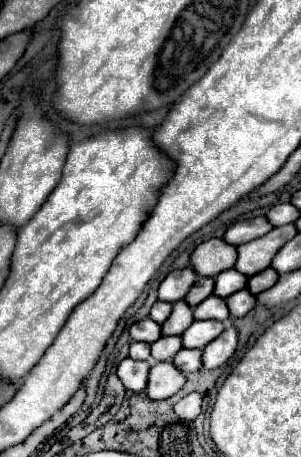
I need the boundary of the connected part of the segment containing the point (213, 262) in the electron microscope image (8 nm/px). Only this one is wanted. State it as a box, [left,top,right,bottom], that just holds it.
[191,239,237,277]

